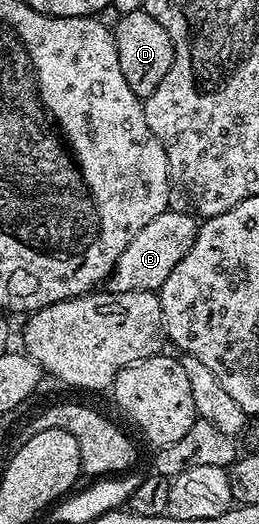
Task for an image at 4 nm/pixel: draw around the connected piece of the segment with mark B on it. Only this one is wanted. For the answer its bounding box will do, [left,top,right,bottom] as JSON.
[109,211,200,293]

